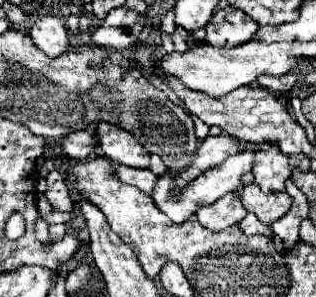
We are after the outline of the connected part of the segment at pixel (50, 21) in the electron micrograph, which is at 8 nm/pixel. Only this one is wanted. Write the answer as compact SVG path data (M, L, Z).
M42 16L30 30L30 38L34 44L50 58L60 56L68 48L68 30L64 18L58 16Z

